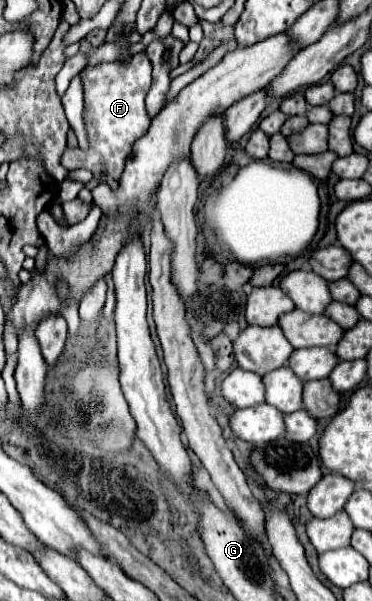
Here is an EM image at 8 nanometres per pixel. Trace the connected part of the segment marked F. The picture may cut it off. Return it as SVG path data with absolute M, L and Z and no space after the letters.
M146 53L132 55L128 65L114 63L98 63L94 67L86 67L80 73L82 89L84 89L84 125L88 135L88 151L80 147L66 147L60 163L64 169L88 169L94 175L100 173L100 165L108 161L108 173L112 179L118 179L124 169L124 161L132 151L134 141L138 141L150 127L150 117L144 107L144 97L152 83L152 65Z

